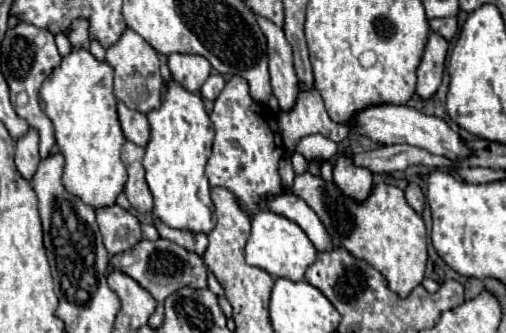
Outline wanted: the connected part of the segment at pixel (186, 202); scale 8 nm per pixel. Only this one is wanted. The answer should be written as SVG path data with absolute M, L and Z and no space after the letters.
M170 80L168 92L162 94L162 100L160 110L148 112L152 136L144 154L146 182L154 196L154 216L170 228L208 234L216 224L210 184L204 174L206 160L212 154L212 122L202 98L184 90L174 80Z

